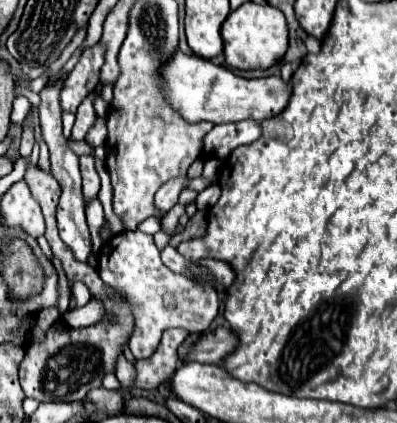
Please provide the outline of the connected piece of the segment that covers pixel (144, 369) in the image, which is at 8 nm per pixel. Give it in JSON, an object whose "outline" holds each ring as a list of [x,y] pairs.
{"outline":[[[169,328],[163,332],[163,338],[159,342],[159,348],[155,350],[155,354],[151,358],[145,360],[137,360],[137,378],[135,384],[131,388],[157,388],[161,382],[165,382],[167,378],[173,376],[173,372],[179,366],[179,358],[177,358],[177,348],[181,346],[181,342],[187,338],[187,330],[183,328]]]}

